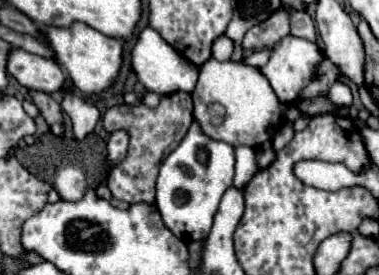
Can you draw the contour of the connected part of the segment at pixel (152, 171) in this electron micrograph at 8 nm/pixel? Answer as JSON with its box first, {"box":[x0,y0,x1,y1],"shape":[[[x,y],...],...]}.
{"box":[107,92,193,204],"shape":[[[179,92],[167,94],[161,98],[157,108],[149,108],[145,104],[121,104],[107,110],[107,130],[125,130],[129,132],[129,152],[121,164],[117,164],[107,180],[107,188],[111,190],[113,198],[123,200],[127,204],[133,202],[155,202],[155,182],[159,174],[159,166],[163,158],[179,146],[183,136],[187,134],[191,122],[193,122],[193,104],[191,94],[185,92],[185,98],[181,98]]]}

